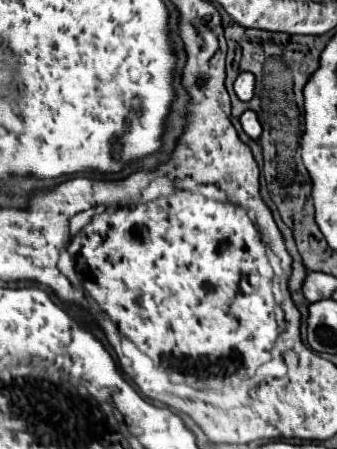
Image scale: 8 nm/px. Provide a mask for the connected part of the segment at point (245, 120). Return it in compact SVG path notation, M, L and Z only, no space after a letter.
M252 109L244 111L242 117L240 117L240 121L242 121L244 131L246 131L252 139L258 139L258 137L260 137L260 133L262 133L262 125L260 125L260 121L258 121L256 111L252 111Z

